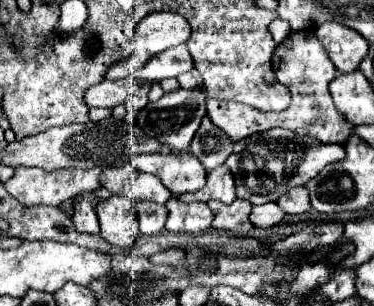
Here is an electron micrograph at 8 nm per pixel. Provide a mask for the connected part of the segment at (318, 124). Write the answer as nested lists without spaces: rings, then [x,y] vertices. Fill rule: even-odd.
[[[291,32],[273,54],[273,72],[277,74],[277,80],[291,92],[291,106],[285,110],[285,128],[293,128],[293,132],[299,136],[315,136],[321,142],[347,140],[353,126],[335,108],[327,90],[329,82],[337,76],[337,68],[313,32]]]

